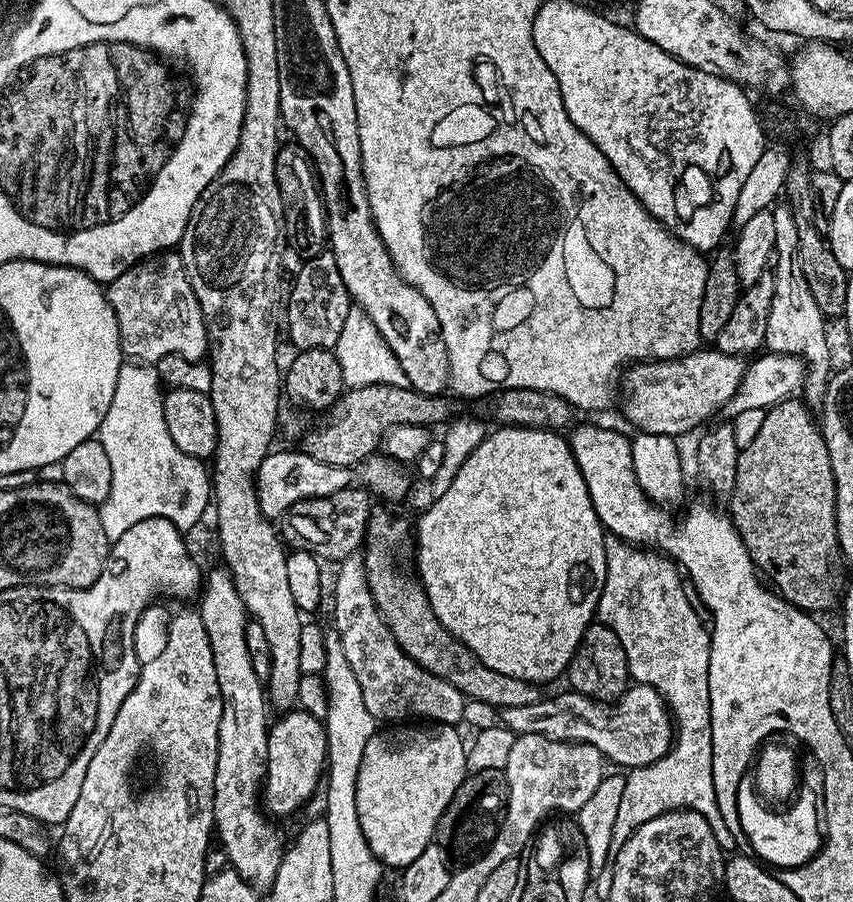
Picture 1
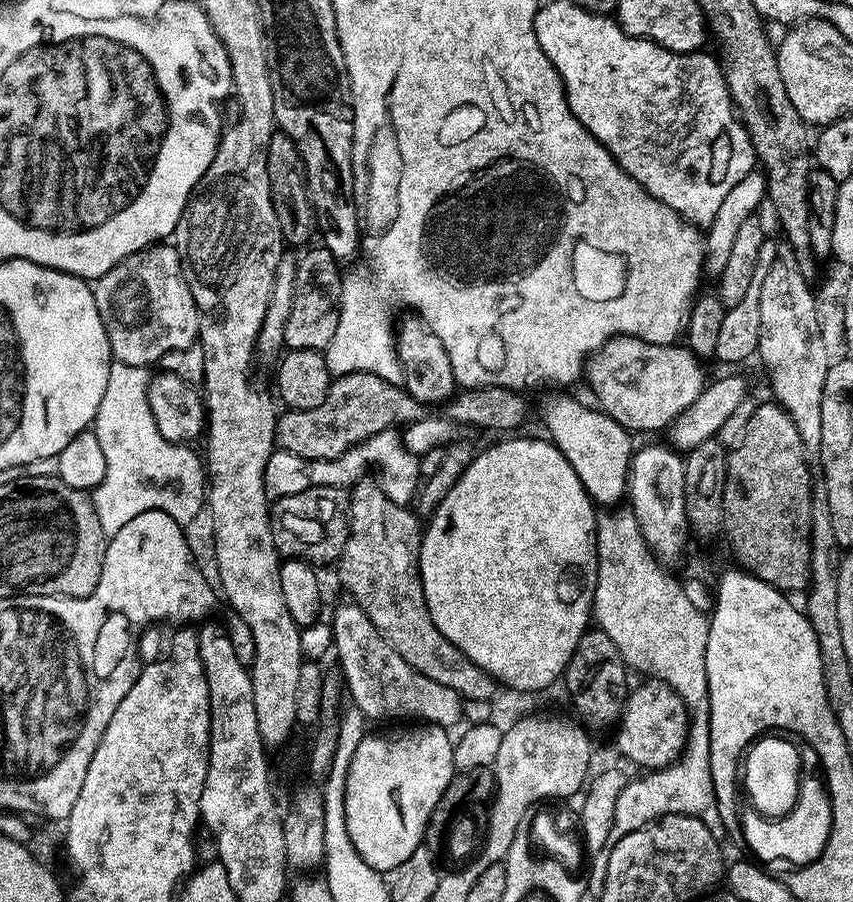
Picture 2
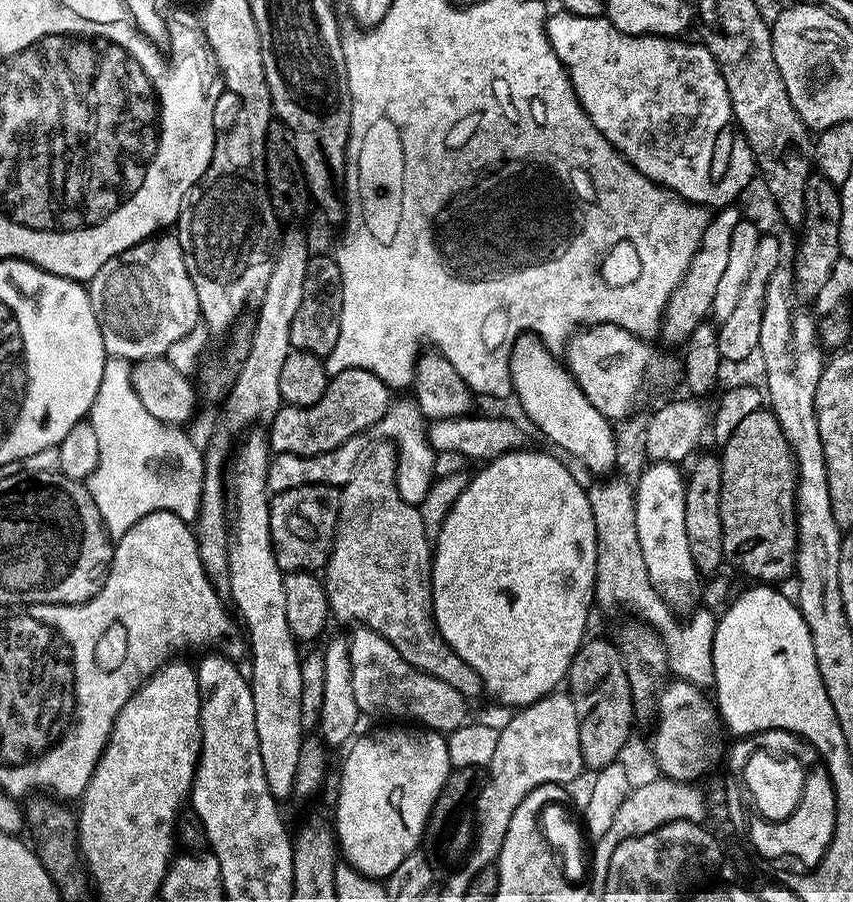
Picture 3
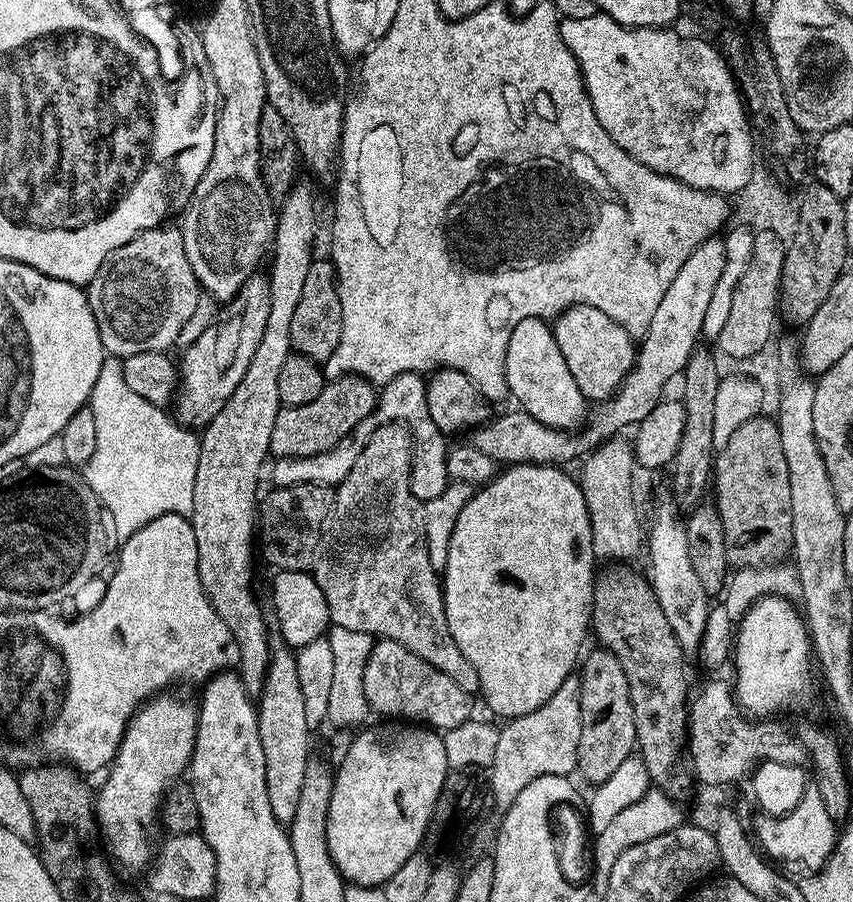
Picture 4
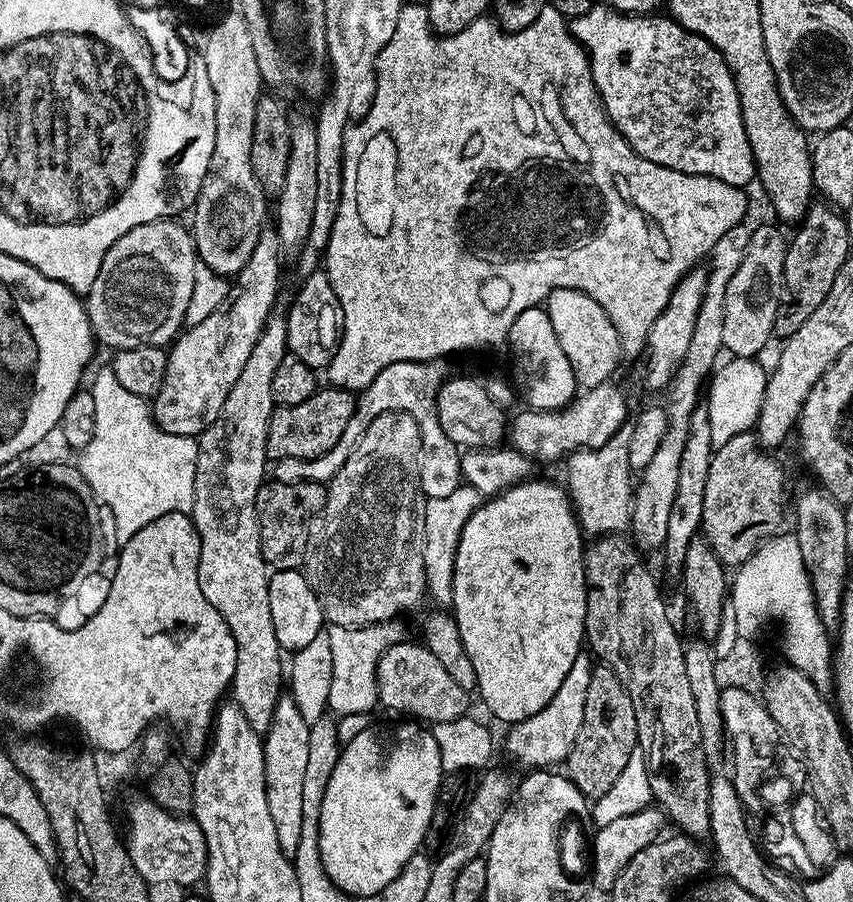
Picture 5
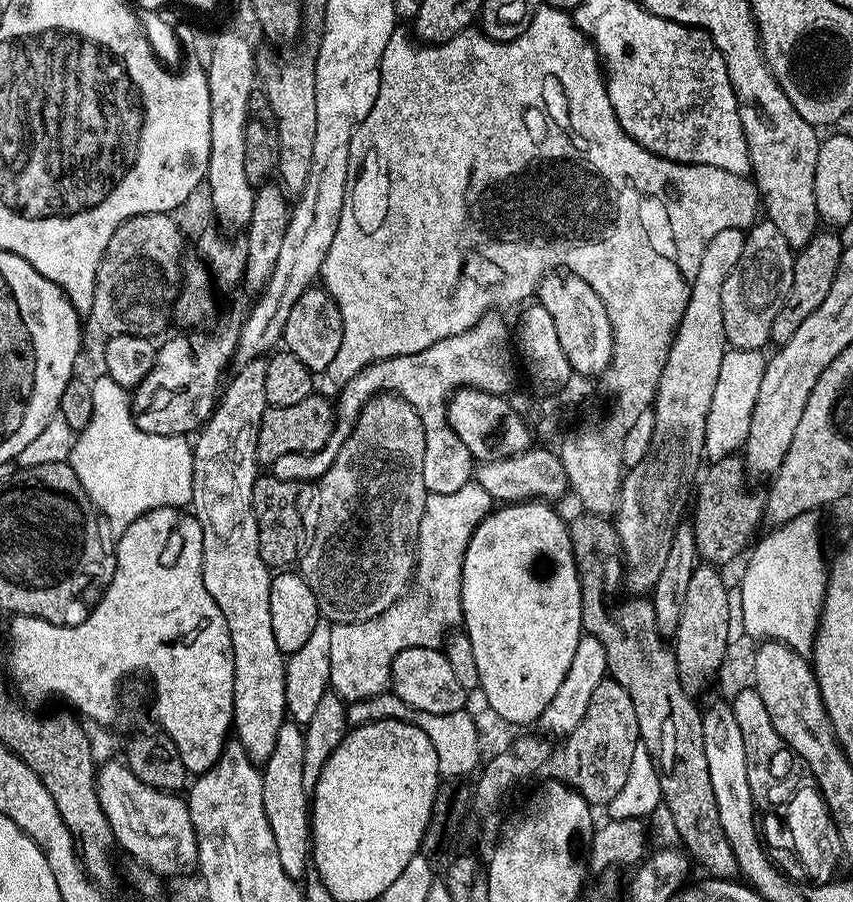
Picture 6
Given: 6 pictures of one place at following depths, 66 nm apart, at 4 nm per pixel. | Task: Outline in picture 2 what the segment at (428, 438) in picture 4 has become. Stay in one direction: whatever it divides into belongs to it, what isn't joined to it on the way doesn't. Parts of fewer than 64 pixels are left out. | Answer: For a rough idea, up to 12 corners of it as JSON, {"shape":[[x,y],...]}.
{"shape":[[396,428],[334,460],[276,450],[267,491],[347,489],[373,464],[390,502],[411,505],[421,461]]}

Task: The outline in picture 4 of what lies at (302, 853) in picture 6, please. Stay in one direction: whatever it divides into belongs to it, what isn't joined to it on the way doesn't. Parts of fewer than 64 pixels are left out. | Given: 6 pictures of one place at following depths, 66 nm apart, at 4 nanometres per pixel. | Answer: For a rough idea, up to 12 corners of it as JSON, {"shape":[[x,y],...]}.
{"shape":[[273,647],[256,709],[266,795],[298,810],[310,731],[296,652]]}

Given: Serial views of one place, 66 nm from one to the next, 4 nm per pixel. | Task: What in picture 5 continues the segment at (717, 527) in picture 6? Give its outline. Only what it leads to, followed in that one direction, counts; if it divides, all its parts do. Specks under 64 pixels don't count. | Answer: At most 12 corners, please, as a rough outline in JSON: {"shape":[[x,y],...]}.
{"shape":[[755,431],[713,451],[702,535],[745,564],[784,520],[784,468]]}

